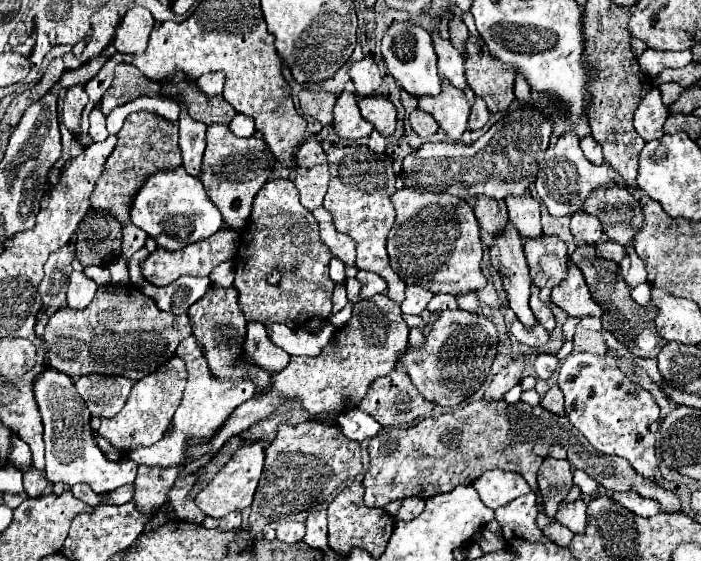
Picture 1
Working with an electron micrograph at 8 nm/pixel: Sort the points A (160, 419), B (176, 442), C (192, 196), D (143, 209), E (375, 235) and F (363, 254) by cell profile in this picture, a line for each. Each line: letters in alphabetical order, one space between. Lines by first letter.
A
B
C D
E F

